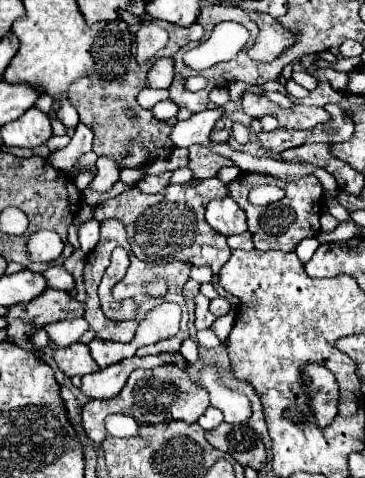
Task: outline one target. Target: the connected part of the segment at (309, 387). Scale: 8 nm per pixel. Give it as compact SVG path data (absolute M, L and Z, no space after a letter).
M306 364L302 370L302 388L310 398L316 426L326 428L338 414L338 382L334 374L320 364Z

